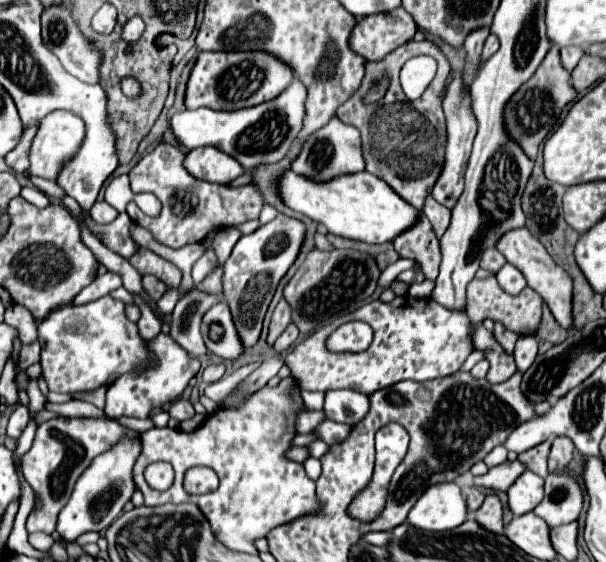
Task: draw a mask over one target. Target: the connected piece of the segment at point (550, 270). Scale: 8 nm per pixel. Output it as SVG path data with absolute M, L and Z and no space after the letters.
M519 228L507 232L497 242L497 250L505 256L509 264L513 264L523 272L527 286L543 296L543 302L549 306L559 326L563 330L573 330L573 282L571 276L565 272L565 268L559 268L559 264L555 264L555 260L549 256L545 246L527 228Z

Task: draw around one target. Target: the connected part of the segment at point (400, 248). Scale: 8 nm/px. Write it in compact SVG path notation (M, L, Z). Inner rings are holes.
M421 214L421 220L403 232L401 236L395 238L393 242L397 254L401 258L409 258L421 264L423 274L433 280L439 272L439 262L441 262L441 252L439 252L439 240L433 236L429 220Z

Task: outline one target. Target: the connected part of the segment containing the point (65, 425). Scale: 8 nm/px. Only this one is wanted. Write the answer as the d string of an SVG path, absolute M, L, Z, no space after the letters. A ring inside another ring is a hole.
M69 400L63 404L45 402L45 410L59 414L59 418L47 420L37 428L31 450L21 456L21 472L23 472L25 480L29 482L29 486L35 490L35 494L39 494L39 498L43 502L43 506L39 510L29 514L27 532L51 534L55 530L57 514L67 504L77 478L81 476L83 470L87 470L87 466L93 462L93 458L107 452L109 448L113 448L113 444L117 444L125 434L135 438L135 436L139 436L139 432L147 432L149 428L153 428L153 422L149 418L145 418L145 420L137 420L137 418L119 418L119 420L111 420L111 418L65 418L65 416L105 416L103 410L95 408L93 404L79 402L79 400Z

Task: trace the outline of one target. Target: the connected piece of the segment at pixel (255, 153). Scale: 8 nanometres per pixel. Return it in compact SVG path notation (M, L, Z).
M293 78L289 88L285 88L281 96L265 104L257 104L253 108L233 110L233 112L221 112L211 108L185 110L171 118L171 128L181 146L187 148L215 146L219 150L225 150L229 156L233 156L245 170L253 170L261 164L275 164L287 156L289 146L303 128L305 96L307 96L305 86L301 84L301 80Z

